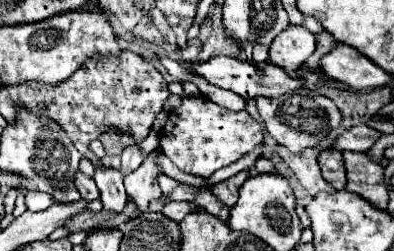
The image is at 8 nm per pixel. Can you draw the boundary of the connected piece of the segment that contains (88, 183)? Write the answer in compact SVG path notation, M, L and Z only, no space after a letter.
M77 172L75 186L77 186L77 190L79 190L79 194L83 196L85 202L93 202L93 200L99 198L99 190L97 190L97 186L93 184L93 180L87 178L87 176L83 176L81 172Z

